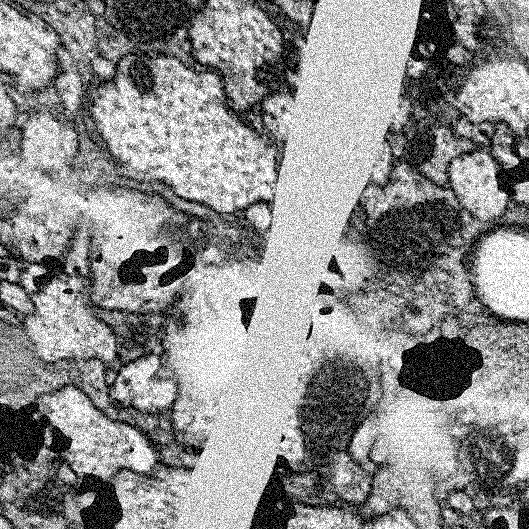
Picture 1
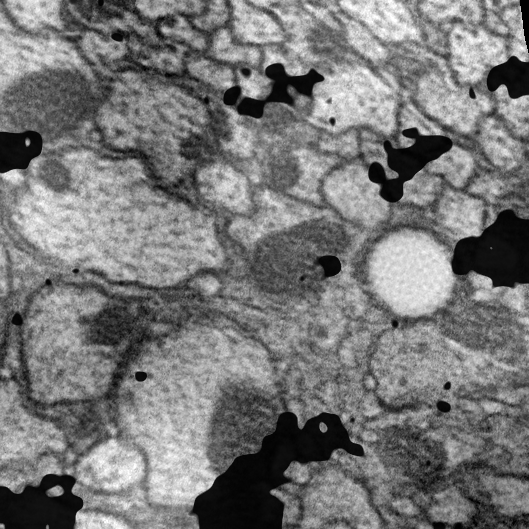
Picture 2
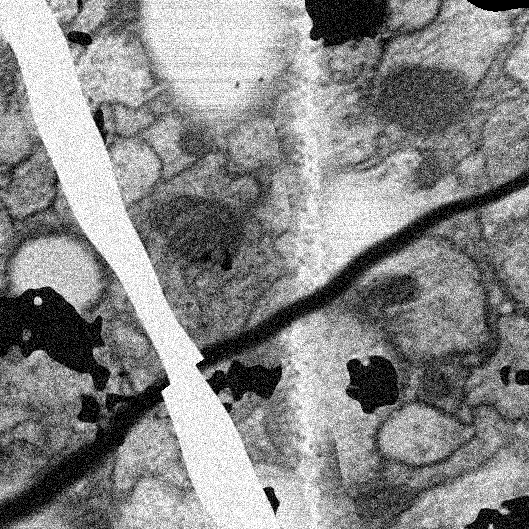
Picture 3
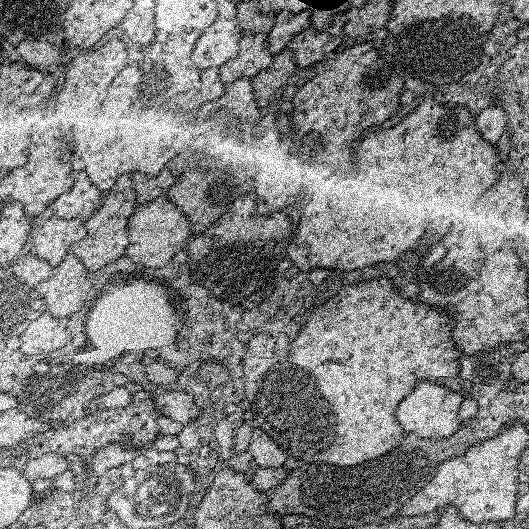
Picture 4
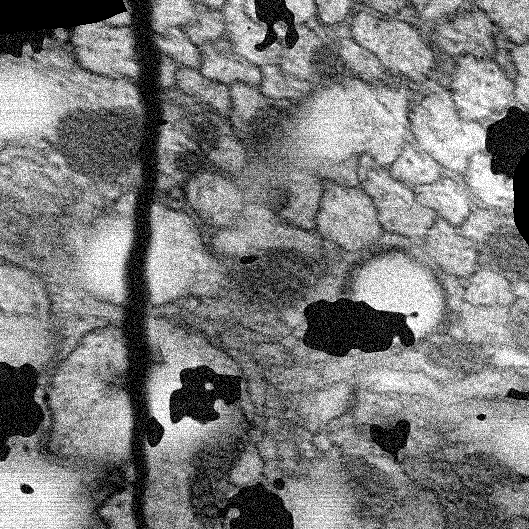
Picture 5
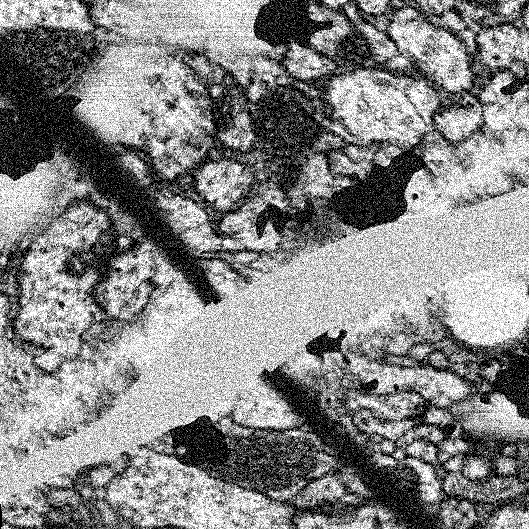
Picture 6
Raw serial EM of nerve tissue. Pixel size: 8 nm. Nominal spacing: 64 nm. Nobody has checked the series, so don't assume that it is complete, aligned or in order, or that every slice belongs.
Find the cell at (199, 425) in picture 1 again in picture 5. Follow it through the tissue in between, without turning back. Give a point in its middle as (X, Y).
(190, 452)

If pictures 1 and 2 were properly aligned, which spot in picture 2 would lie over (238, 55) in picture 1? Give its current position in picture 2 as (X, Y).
(161, 135)

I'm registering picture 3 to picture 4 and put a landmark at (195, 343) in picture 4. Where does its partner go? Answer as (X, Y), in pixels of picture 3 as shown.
(122, 301)

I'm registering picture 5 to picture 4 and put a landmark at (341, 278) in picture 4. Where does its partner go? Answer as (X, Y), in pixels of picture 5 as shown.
(163, 310)

